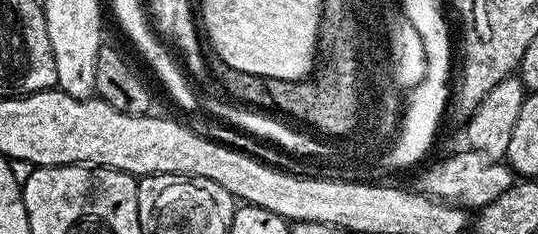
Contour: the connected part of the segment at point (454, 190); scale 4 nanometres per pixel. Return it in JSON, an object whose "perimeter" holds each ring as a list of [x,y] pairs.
{"perimeter":[[[463,149],[441,162],[429,161],[423,167],[425,170],[416,178],[415,189],[430,195],[431,198],[441,198],[443,202],[455,202],[465,208],[479,208],[498,200],[502,192],[513,186],[514,175],[511,166],[500,160],[486,158],[479,150]]]}

